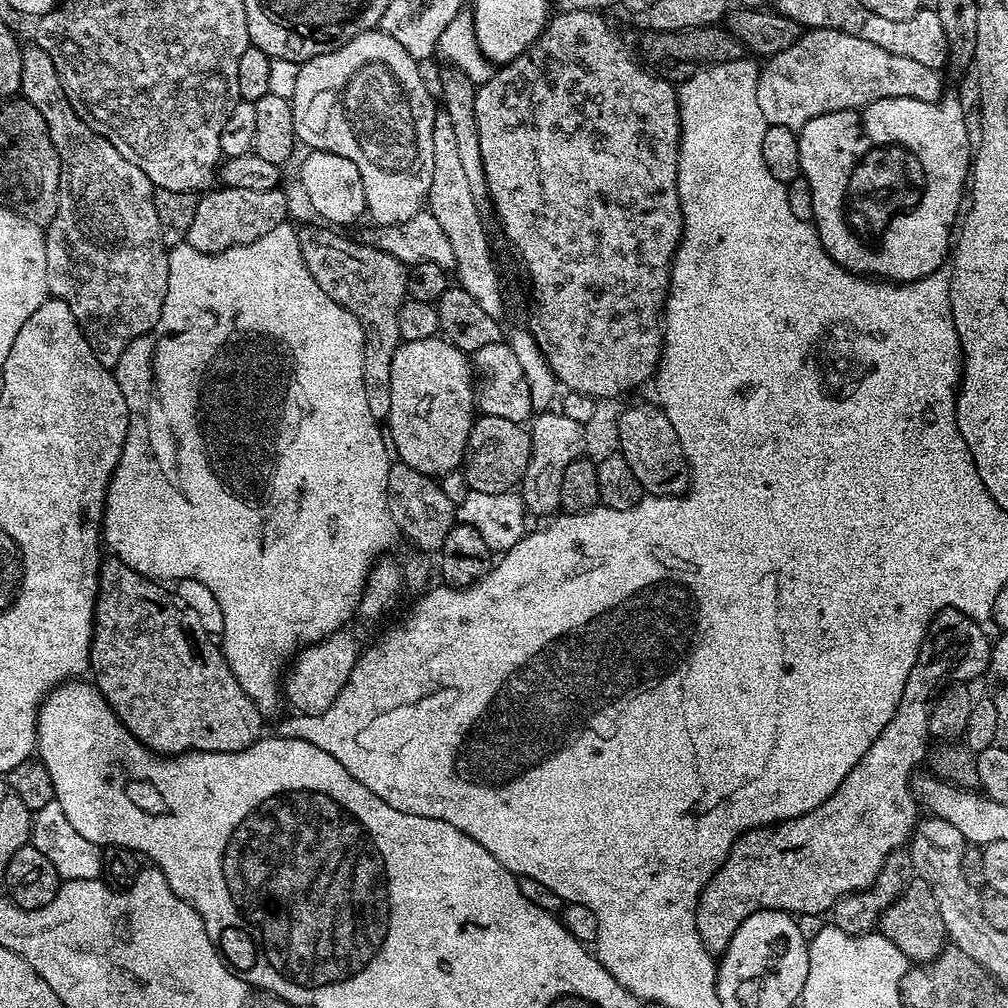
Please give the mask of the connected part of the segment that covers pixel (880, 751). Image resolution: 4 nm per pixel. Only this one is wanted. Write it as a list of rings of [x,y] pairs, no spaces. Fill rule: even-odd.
[[[944,608],[937,614],[928,627],[928,636],[922,642],[916,665],[910,670],[910,678],[906,678],[906,690],[894,710],[894,718],[890,718],[888,725],[880,731],[854,770],[846,774],[836,793],[826,798],[822,806],[793,820],[782,820],[779,828],[757,830],[756,836],[747,836],[740,843],[740,848],[732,852],[728,868],[718,870],[710,878],[696,902],[698,934],[709,952],[723,954],[726,946],[730,946],[730,938],[734,938],[734,930],[738,930],[738,926],[742,926],[750,914],[760,912],[763,908],[796,916],[821,915],[827,913],[840,897],[847,896],[849,892],[863,892],[876,881],[876,875],[882,870],[886,858],[911,837],[918,823],[918,800],[912,783],[917,771],[915,768],[923,762],[928,752],[928,723],[936,700],[953,682],[972,682],[968,680],[975,676],[983,677],[988,671],[992,644],[980,628],[983,627],[969,613],[959,612],[956,608]]]

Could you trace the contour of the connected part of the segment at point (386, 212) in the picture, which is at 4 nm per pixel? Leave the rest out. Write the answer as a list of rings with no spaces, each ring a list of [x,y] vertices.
[[[373,30],[358,34],[352,40],[346,41],[338,50],[330,50],[321,56],[315,56],[300,64],[298,82],[294,82],[294,94],[292,95],[292,109],[294,110],[294,130],[296,139],[305,149],[330,154],[342,154],[342,158],[350,158],[354,166],[358,166],[358,174],[362,174],[362,186],[366,190],[366,212],[376,219],[377,225],[401,224],[410,218],[414,218],[425,207],[428,191],[430,190],[430,178],[434,178],[434,118],[438,111],[438,104],[432,101],[424,80],[420,77],[418,60],[406,52],[401,43],[396,42],[390,34],[381,30]]]

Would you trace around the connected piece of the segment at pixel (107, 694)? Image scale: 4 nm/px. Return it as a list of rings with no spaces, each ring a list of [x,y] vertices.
[[[108,558],[105,559],[103,563],[101,563],[100,588],[96,591],[96,618],[92,626],[92,654],[90,657],[91,671],[93,673],[95,671],[97,672],[97,676],[94,677],[94,683],[96,687],[100,689],[100,692],[106,698],[108,705],[115,710],[117,718],[119,718],[119,720],[121,720],[121,722],[125,724],[129,732],[135,734],[135,736],[140,739],[147,748],[152,749],[152,751],[157,754],[174,756],[182,752],[237,752],[238,750],[242,750],[243,748],[248,748],[252,743],[254,743],[255,740],[261,739],[262,731],[260,732],[260,727],[263,726],[265,717],[262,715],[260,709],[256,707],[255,702],[253,702],[252,699],[248,697],[246,690],[242,690],[242,686],[238,686],[238,677],[236,677],[236,675],[234,675],[234,673],[230,670],[230,666],[226,662],[226,658],[224,657],[221,645],[217,643],[217,641],[215,644],[215,642],[212,641],[210,637],[208,637],[208,632],[206,629],[204,629],[203,618],[200,617],[199,614],[196,613],[190,605],[179,604],[179,602],[176,601],[175,598],[172,597],[171,594],[168,593],[167,590],[164,589],[160,584],[163,583],[157,582],[155,579],[143,576],[142,574],[135,572],[135,570],[130,566],[126,566],[126,562],[122,562],[121,560]]]

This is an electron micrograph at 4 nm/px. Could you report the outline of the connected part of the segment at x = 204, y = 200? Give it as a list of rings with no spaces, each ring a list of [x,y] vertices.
[[[227,186],[205,191],[196,201],[194,222],[190,222],[186,242],[199,252],[225,252],[236,244],[249,244],[262,238],[262,234],[270,234],[274,226],[289,219],[288,200],[280,191],[279,187],[250,190]]]

